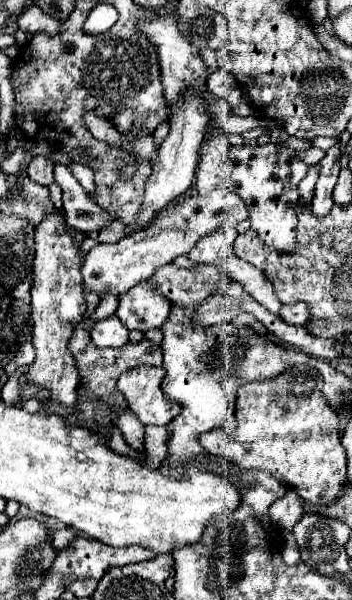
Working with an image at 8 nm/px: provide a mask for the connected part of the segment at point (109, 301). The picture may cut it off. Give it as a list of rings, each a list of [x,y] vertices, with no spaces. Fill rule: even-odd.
[[[109,294],[109,296],[105,296],[105,298],[101,298],[101,304],[97,306],[97,310],[95,310],[95,314],[91,316],[91,320],[87,322],[87,328],[91,328],[99,318],[105,318],[105,316],[111,316],[113,312],[115,312],[115,308],[117,308],[117,296],[113,294]]]

